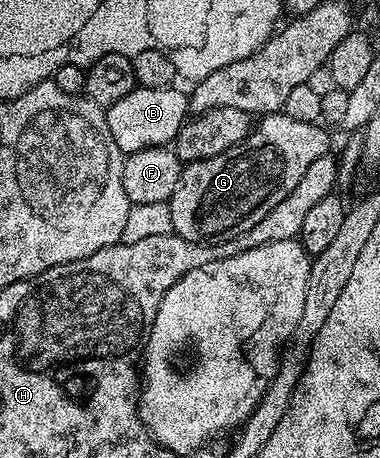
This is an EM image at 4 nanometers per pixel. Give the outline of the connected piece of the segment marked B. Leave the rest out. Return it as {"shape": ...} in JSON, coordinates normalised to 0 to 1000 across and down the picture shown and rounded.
{"shape":[[[358,188],[347,201],[329,205],[318,223],[297,223],[289,236],[279,238],[282,264],[287,266],[287,293],[297,293],[297,310],[326,336],[342,336],[361,328],[384,323],[426,323],[447,317],[461,295],[476,284],[476,275],[497,253],[497,210],[489,199],[479,201],[471,188],[447,192],[371,192]]]}

